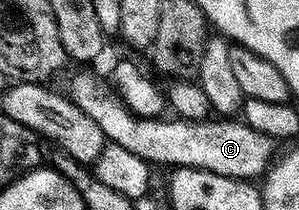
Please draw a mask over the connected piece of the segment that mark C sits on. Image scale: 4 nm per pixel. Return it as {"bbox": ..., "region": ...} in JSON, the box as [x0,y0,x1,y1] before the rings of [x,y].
{"bbox":[70,77,278,179],"region":[[[84,77],[70,92],[75,101],[98,127],[102,127],[105,138],[113,145],[126,147],[134,155],[156,165],[172,165],[171,167],[187,167],[205,169],[214,175],[235,177],[237,179],[263,178],[273,164],[272,152],[278,149],[277,142],[262,135],[262,131],[254,131],[254,127],[244,124],[240,119],[209,119],[206,121],[190,121],[183,119],[153,119],[140,117],[130,110],[122,100],[111,93],[100,93],[96,81],[92,77]]]}

